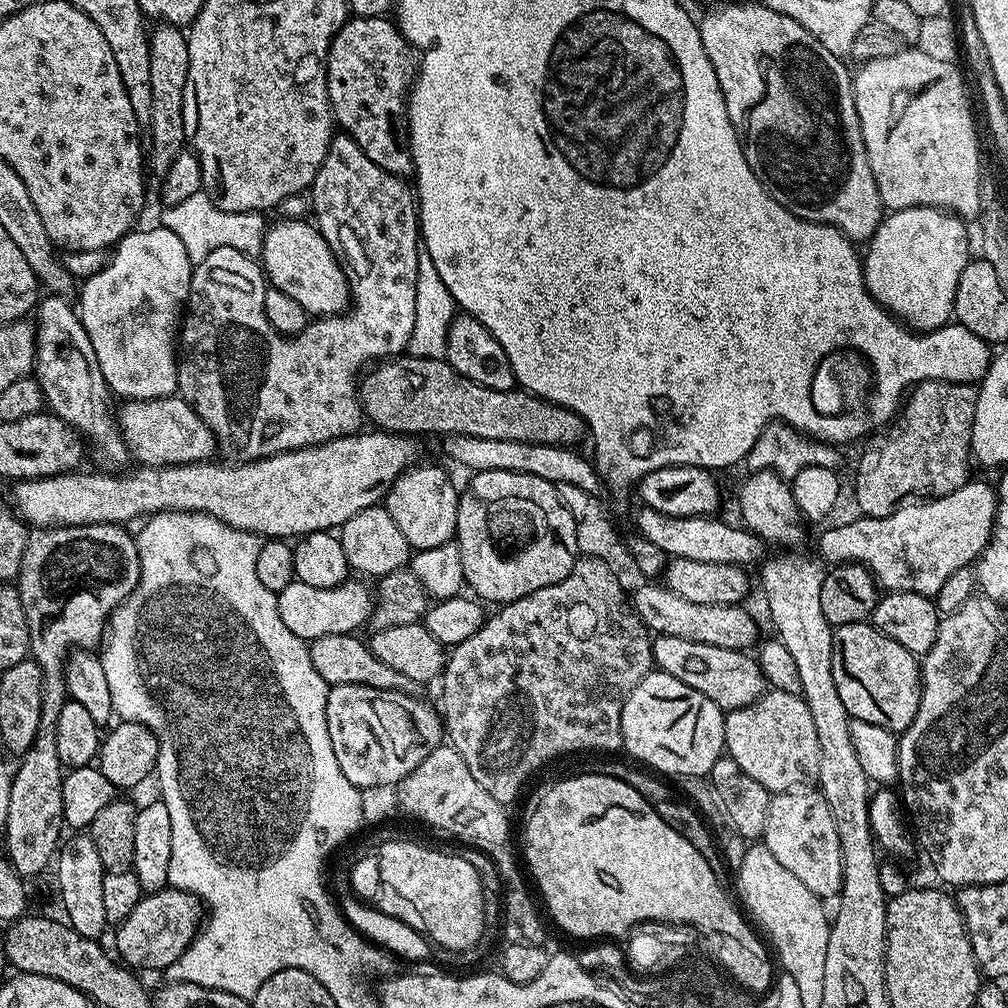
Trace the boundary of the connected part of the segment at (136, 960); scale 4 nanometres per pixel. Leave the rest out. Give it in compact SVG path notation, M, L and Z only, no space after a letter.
M169 886L160 892L147 893L140 899L138 906L134 906L130 918L126 918L126 922L122 922L115 929L115 955L133 970L167 970L192 945L192 940L200 931L205 916L206 909L203 903L189 892Z

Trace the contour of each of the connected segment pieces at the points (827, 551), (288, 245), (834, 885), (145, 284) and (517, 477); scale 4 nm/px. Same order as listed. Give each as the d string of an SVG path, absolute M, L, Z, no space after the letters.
M972 478L950 494L903 504L894 510L894 514L886 514L882 518L861 515L854 522L828 526L820 536L819 559L832 566L860 564L871 572L877 585L888 592L913 592L935 597L936 592L942 590L942 582L946 582L954 570L962 570L979 560L980 552L988 545L992 527L996 524L996 497L995 487L991 483L983 484Z
M280 218L276 225L269 227L264 233L262 250L260 251L259 263L264 263L264 272L268 275L267 283L273 288L282 290L294 302L306 310L309 317L319 318L322 316L339 316L341 312L347 312L350 307L350 297L348 294L348 279L336 261L336 256L330 250L326 238L322 238L319 228L315 223L304 218Z
M816 790L777 792L768 801L766 830L762 842L816 896L839 897L842 886L842 850L838 830L834 830L834 814L826 806L826 798Z
M155 227L148 228L145 232L133 230L126 233L111 249L108 265L98 274L87 277L80 288L78 315L86 334L90 334L94 354L98 354L102 378L106 378L113 397L125 401L157 400L177 391L178 333L190 294L194 265L190 254L186 254L186 246L182 246L182 241L178 239L178 234L174 234L174 230Z
M486 470L475 473L471 479L468 489L460 492L454 537L462 554L465 585L473 588L477 593L472 592L481 601L503 606L534 594L534 590L562 582L578 559L577 519L560 500L556 485L534 478L534 474L518 474L510 470Z

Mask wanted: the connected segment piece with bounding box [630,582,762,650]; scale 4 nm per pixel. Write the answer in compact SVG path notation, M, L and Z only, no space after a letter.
M648 582L637 592L631 593L630 603L640 623L645 624L648 627L649 633L656 636L682 638L686 642L706 642L706 646L722 646L726 650L748 650L751 649L752 643L755 645L761 639L762 628L756 624L754 618L748 613L748 609L744 606L739 604L706 606L702 602L690 602L660 582Z

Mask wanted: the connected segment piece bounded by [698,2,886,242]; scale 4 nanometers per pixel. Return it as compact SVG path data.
M763 2L724 4L721 8L712 8L704 17L699 17L698 27L708 66L714 70L716 87L724 95L724 111L730 118L733 133L739 139L741 153L748 163L748 171L755 174L757 180L762 182L762 186L773 201L786 206L786 210L790 214L803 220L818 222L822 226L825 224L834 226L839 235L852 242L871 240L886 215L886 209L878 194L878 188L870 170L870 162L866 158L866 146L862 142L858 112L852 93L853 73L850 68L848 72L847 66L844 65L847 63L841 57L830 54L830 50L826 50L826 46L822 46L822 42L818 42L818 38L814 38L814 34L806 34L806 30L802 30L802 26L798 26L798 22L794 22L794 18L786 18L786 14L778 14L778 10L770 10Z

